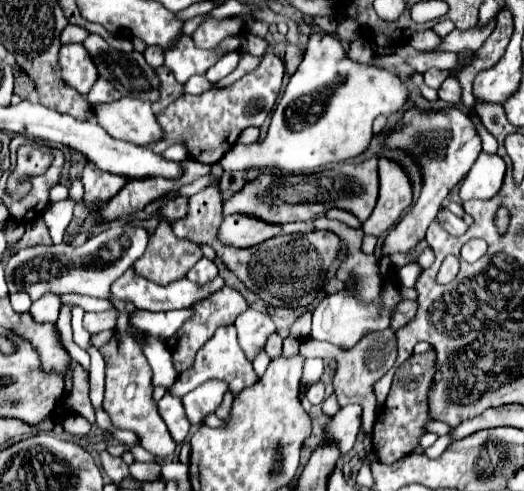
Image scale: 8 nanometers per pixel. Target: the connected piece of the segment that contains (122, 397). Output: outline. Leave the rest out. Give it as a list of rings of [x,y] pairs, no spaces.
[[[130,324],[126,332],[116,332],[110,342],[100,348],[100,354],[106,360],[106,396],[104,410],[108,412],[112,424],[120,430],[130,430],[138,436],[144,450],[154,454],[156,458],[168,458],[176,450],[174,442],[162,416],[158,414],[158,406],[152,398],[152,368],[142,352],[142,344],[138,336],[144,334],[136,326]]]

